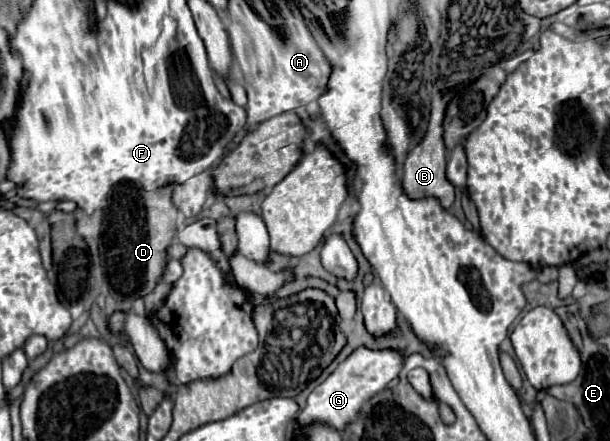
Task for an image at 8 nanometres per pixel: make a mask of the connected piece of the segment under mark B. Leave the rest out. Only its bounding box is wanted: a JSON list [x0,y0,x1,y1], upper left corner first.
[403,101,455,209]

